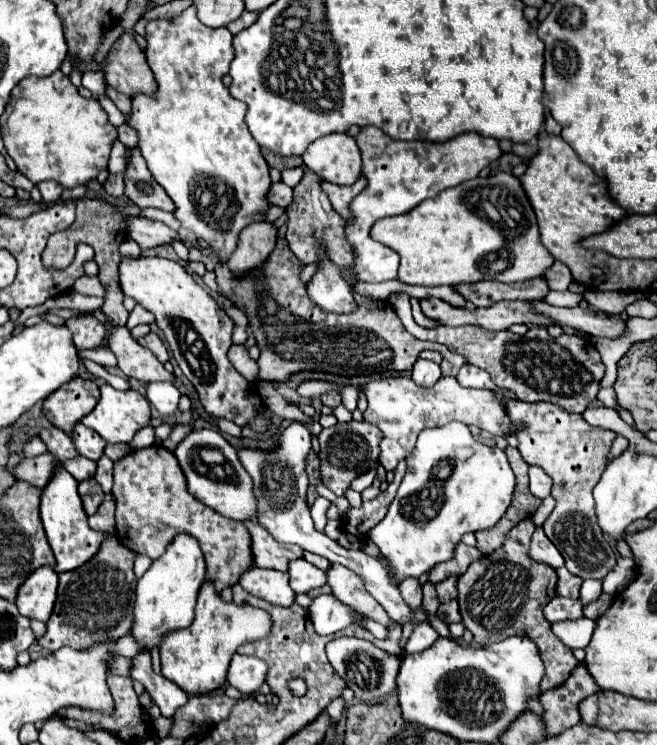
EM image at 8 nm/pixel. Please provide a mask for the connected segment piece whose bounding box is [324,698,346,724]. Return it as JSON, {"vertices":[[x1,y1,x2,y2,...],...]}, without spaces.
{"vertices":[[336,698,336,700,334,700,334,702,332,702,332,704,330,704,330,706,328,706,324,712,326,712,326,714,330,714,332,722,336,724,336,722,342,718,342,713,344,713,345,709,346,702,344,702,342,698]]}

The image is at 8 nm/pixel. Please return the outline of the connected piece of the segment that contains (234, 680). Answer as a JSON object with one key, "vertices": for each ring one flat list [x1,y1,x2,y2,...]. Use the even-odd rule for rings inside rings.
{"vertices":[[232,656,232,664,228,670,228,684,238,688,240,692,258,690,268,674,268,664,256,656]]}

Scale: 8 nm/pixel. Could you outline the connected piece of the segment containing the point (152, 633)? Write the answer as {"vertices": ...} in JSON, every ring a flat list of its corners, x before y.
{"vertices":[[188,534,176,536,176,540,168,546,166,554,152,562,152,566,136,584,136,602,130,634,138,642,140,652,150,652,152,648,158,648,168,632,188,628,194,622,194,606,198,590,204,582,204,572,206,564,200,546]]}

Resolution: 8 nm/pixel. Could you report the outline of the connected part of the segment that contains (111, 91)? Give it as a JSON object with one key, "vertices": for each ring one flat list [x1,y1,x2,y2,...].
{"vertices":[[106,84,106,88,108,88,108,98,112,98,112,100,114,100,114,104,120,108,120,112,128,114,128,112,130,112,130,96,126,96,126,94,118,92,118,90,116,90,116,88,112,88,110,84]]}

